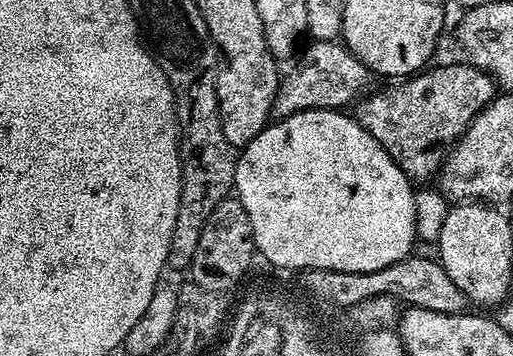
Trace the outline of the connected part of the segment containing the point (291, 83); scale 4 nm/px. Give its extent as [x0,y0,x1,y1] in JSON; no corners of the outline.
[273,40,372,116]

